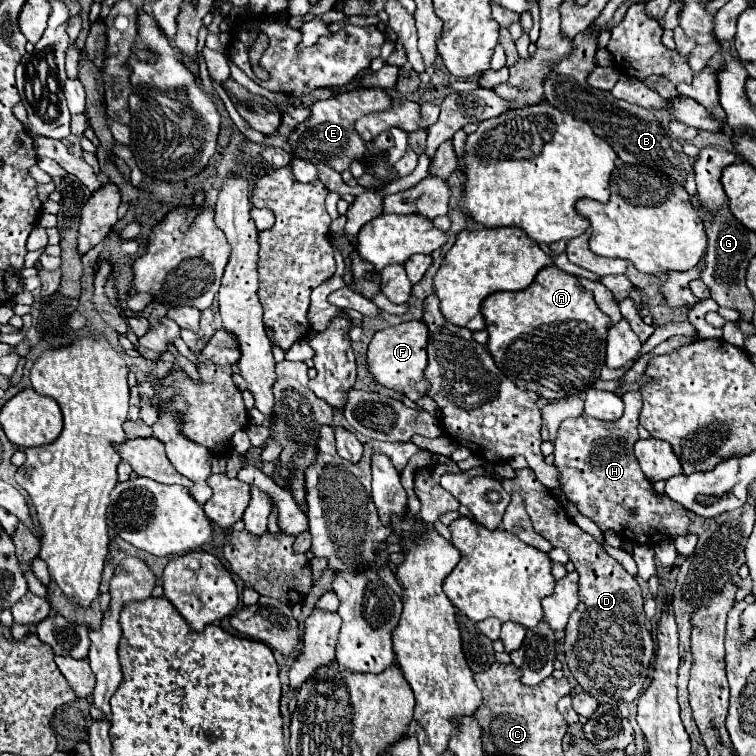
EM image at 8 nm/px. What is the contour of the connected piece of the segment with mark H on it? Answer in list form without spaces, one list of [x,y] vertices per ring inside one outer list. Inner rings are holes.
[[[640,392],[622,396],[624,414],[614,422],[596,418],[568,418],[558,428],[554,440],[554,466],[560,472],[560,488],[566,498],[576,504],[578,512],[590,518],[602,532],[612,530],[636,544],[656,546],[688,532],[688,510],[672,504],[668,498],[658,498],[652,484],[644,478],[638,460],[632,452],[638,436],[638,414],[642,408]]]

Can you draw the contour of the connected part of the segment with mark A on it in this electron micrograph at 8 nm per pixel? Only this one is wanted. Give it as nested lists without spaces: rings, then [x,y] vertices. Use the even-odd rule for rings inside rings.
[[[556,266],[538,272],[536,280],[520,292],[496,292],[482,304],[482,316],[488,332],[488,352],[504,376],[508,376],[518,388],[536,392],[548,400],[560,400],[572,394],[586,392],[604,368],[606,358],[606,332],[610,318],[600,312],[592,292],[586,292],[572,274],[562,272]]]

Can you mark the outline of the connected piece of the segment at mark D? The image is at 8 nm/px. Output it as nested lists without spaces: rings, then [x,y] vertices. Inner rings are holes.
[[[530,468],[518,470],[516,478],[504,480],[502,486],[508,492],[522,494],[534,530],[542,534],[552,546],[562,548],[580,574],[580,604],[572,612],[564,636],[566,662],[576,682],[596,700],[636,700],[654,656],[654,642],[642,610],[642,594],[638,582],[630,580],[630,574],[622,570],[622,566],[610,558],[590,534],[580,530],[562,508],[556,512],[556,498],[548,488],[544,488],[544,484],[536,480]]]

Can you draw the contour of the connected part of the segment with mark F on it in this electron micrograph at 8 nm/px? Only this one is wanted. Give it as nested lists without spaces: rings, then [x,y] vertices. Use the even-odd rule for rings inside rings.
[[[422,320],[402,322],[398,326],[376,332],[368,346],[368,366],[376,382],[380,382],[386,388],[394,388],[410,400],[418,400],[428,390],[428,382],[424,378],[424,368],[428,364],[426,340],[428,328]]]

